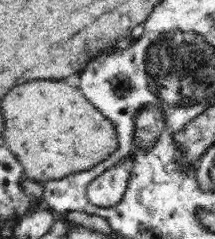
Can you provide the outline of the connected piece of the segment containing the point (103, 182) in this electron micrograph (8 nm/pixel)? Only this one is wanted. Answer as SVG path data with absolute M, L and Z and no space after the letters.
M127 158L103 172L87 186L88 202L99 208L111 208L121 202L127 189L132 161Z

